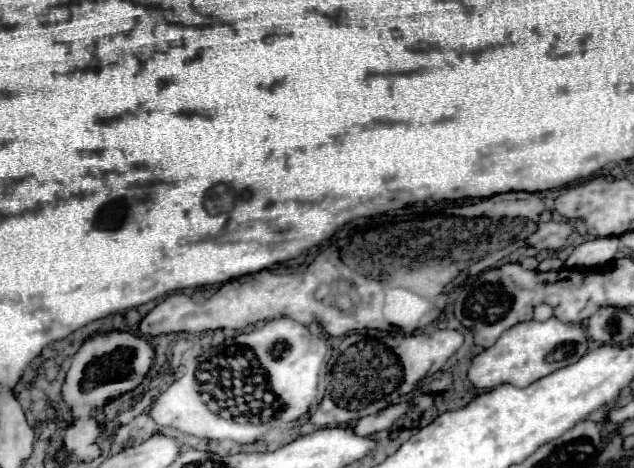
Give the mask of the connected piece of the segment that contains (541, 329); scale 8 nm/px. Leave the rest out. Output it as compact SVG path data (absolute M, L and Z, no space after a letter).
M556 318L546 322L520 322L508 328L498 342L478 354L472 360L468 370L468 378L476 388L494 388L498 384L512 384L512 386L528 386L564 366L574 364L580 360L588 350L588 334L584 328L574 328L574 324L564 324Z

